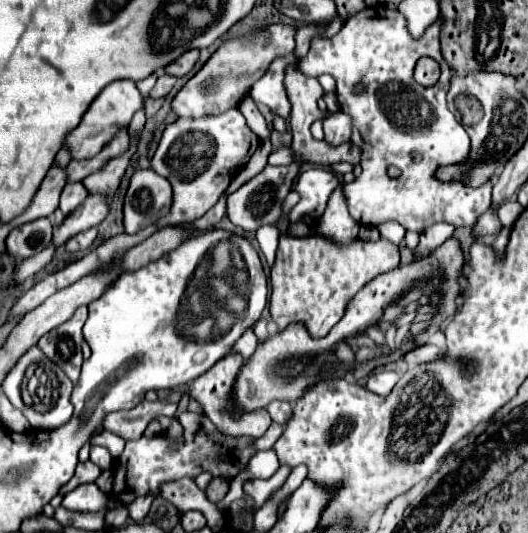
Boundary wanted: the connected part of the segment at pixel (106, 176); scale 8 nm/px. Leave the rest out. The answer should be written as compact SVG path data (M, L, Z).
M131 140L129 148L123 154L119 154L115 158L109 158L107 164L101 170L97 170L97 172L93 172L93 174L89 174L81 180L85 184L85 188L91 194L95 194L95 192L105 194L105 198L111 202L115 190L119 188L121 176L125 174L125 168L127 168L131 156L135 154L135 150L137 150L137 140Z

